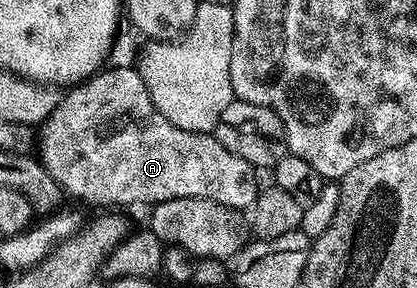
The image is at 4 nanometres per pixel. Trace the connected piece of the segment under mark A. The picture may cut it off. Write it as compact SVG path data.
M108 67L106 70L96 72L91 79L84 80L82 84L74 85L68 91L71 93L64 100L62 97L56 103L55 109L47 116L47 119L38 125L39 152L37 151L37 159L43 165L45 171L56 180L64 193L68 197L76 196L77 199L84 200L87 204L111 204L107 206L123 206L119 204L147 204L146 206L154 206L166 200L172 200L173 198L196 196L197 198L205 198L218 204L224 204L230 208L238 208L240 210L250 209L251 205L255 203L255 199L259 197L261 191L261 183L259 184L258 178L255 177L257 175L255 165L245 162L245 158L237 158L237 154L225 150L225 146L221 146L221 142L215 139L214 135L205 132L181 130L168 122L165 114L161 114L157 110L157 106L153 106L153 98L145 86L143 75L139 73L138 67L110 68Z

